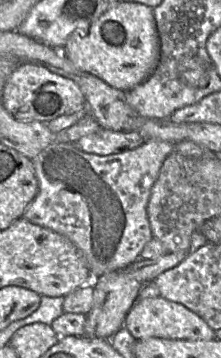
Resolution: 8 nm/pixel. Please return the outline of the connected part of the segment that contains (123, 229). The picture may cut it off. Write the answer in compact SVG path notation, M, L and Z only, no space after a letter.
M144 141L135 149L106 156L86 153L73 143L50 145L32 160L38 180L38 193L22 217L33 224L49 228L74 243L84 255L92 277L121 271L140 258L144 246L153 239L147 205L160 167L173 152L173 145L165 141Z

